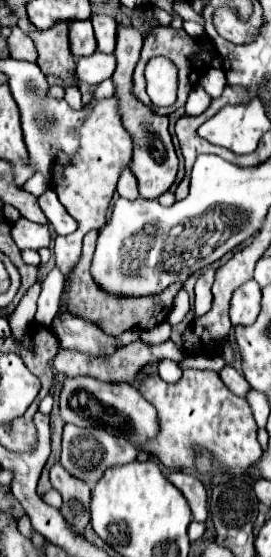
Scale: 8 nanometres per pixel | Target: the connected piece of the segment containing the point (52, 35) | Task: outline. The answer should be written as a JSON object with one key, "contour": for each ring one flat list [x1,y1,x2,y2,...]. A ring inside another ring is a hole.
{"contour":[[67,23,53,25,45,31,33,31,29,37,35,41,35,49,39,53,37,65,45,75,53,75,61,79,65,85,75,87,77,79,73,75,75,61,69,53,69,39,67,39]]}

